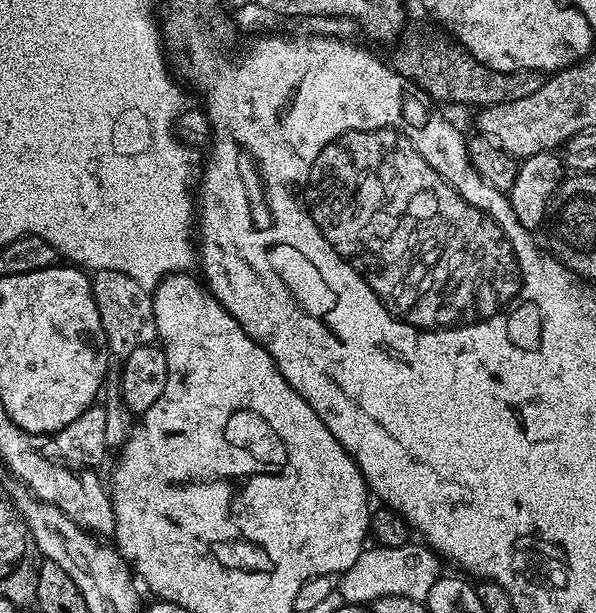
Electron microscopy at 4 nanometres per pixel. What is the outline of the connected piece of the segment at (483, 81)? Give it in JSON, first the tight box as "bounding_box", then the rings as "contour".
{"bounding_box":[390,24,546,107],"contour":[[[409,24],[398,38],[396,54],[390,58],[390,64],[408,81],[416,82],[433,102],[461,101],[464,105],[475,107],[505,105],[508,101],[534,95],[534,91],[538,91],[538,87],[542,87],[546,80],[545,74],[539,73],[537,69],[509,73],[494,71],[474,59],[468,48],[461,45],[451,33],[432,25]]]}

